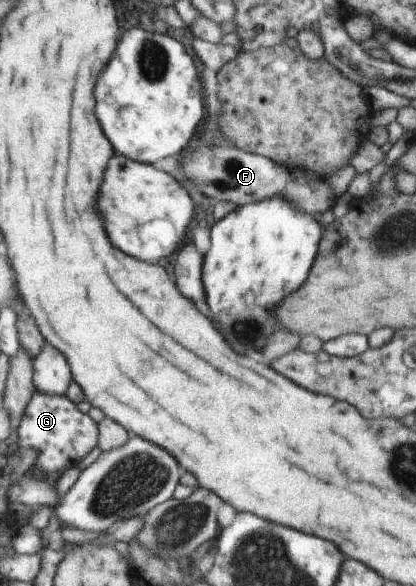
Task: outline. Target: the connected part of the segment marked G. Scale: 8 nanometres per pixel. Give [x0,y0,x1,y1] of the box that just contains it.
[18,392,100,473]

